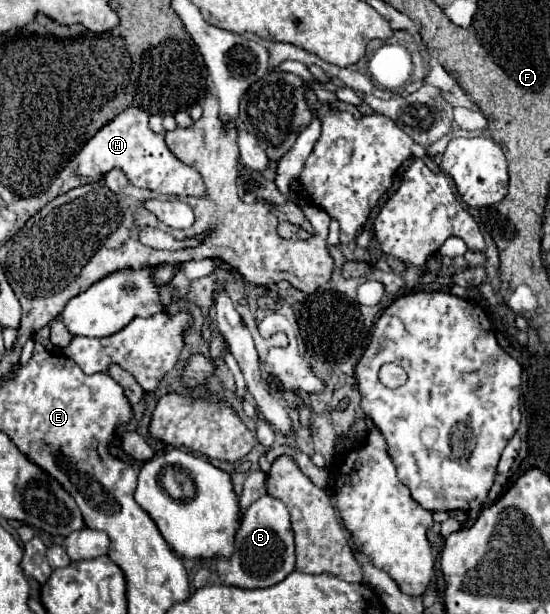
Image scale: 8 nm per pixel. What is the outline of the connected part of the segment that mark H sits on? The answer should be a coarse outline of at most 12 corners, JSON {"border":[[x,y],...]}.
{"border":[[126,108],[72,158],[74,176],[120,168],[134,186],[206,198],[148,114]]}

